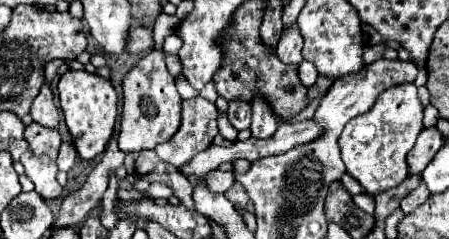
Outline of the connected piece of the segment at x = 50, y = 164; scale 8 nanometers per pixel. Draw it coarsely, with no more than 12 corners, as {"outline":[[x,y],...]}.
{"outline":[[25,128],[25,174],[43,200],[61,196],[55,180],[59,130]]}

